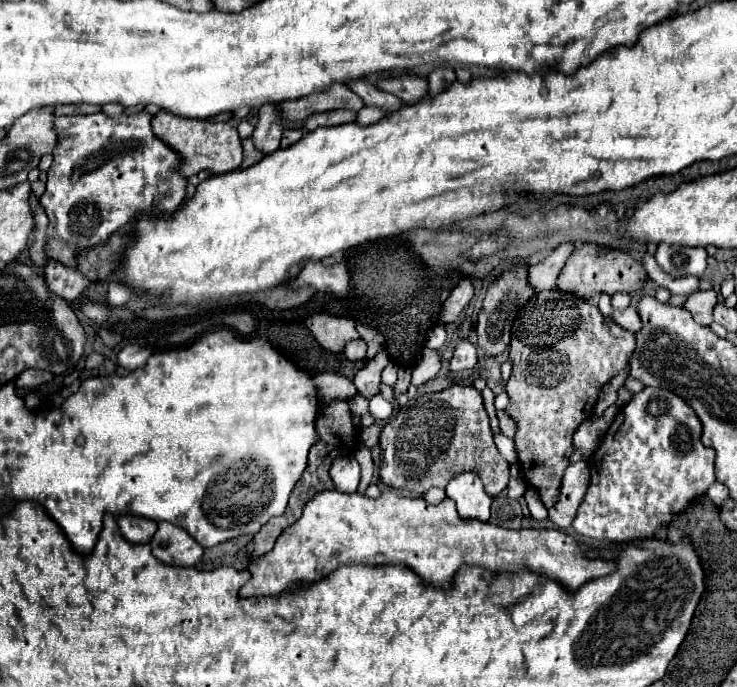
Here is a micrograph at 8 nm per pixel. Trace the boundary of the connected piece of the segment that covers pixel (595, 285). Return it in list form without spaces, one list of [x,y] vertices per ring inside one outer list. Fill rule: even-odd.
[[[587,242],[569,256],[569,260],[565,262],[565,268],[561,270],[561,274],[557,278],[557,286],[561,290],[573,290],[583,298],[593,298],[601,292],[615,294],[615,292],[641,290],[645,286],[647,278],[649,276],[647,276],[643,264],[637,262],[627,250],[605,248],[605,246],[597,246],[593,242]]]

